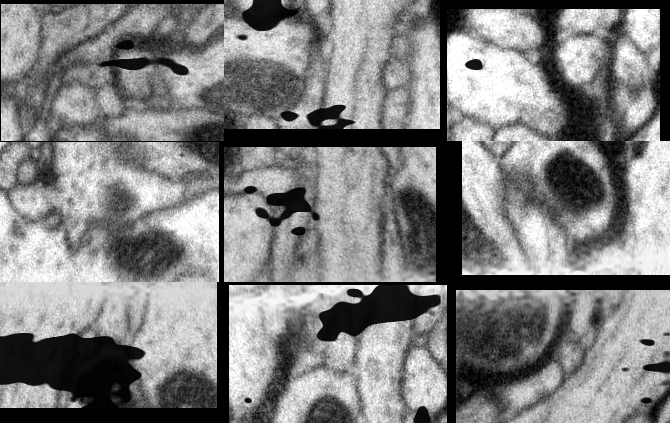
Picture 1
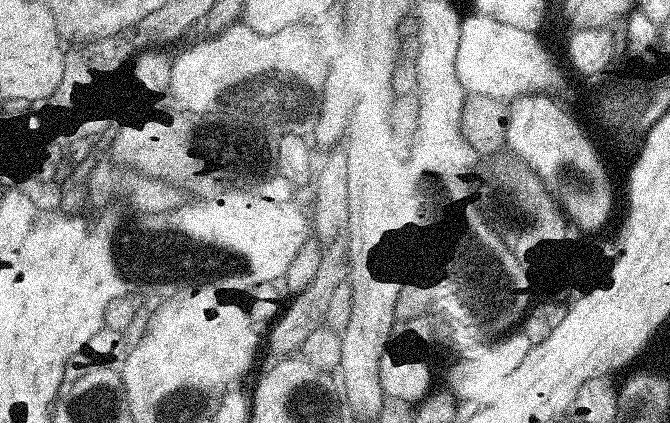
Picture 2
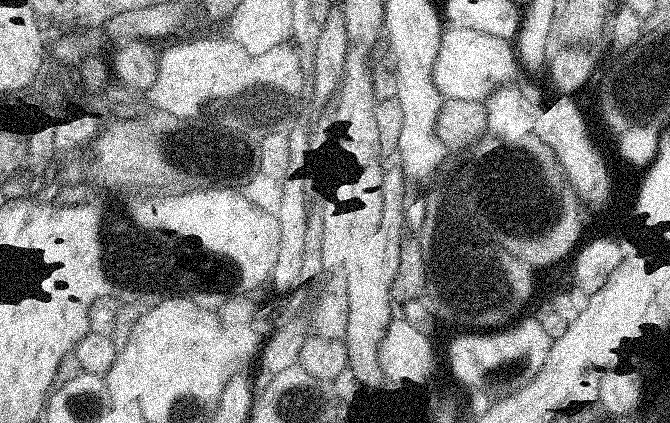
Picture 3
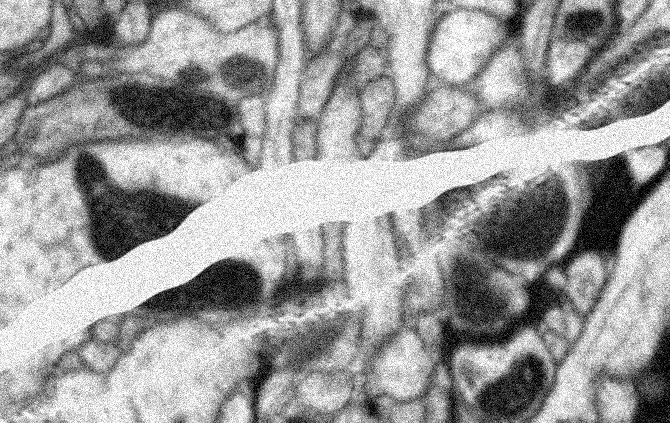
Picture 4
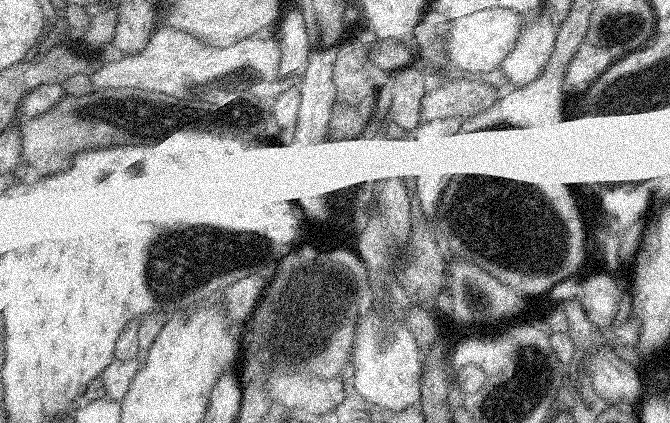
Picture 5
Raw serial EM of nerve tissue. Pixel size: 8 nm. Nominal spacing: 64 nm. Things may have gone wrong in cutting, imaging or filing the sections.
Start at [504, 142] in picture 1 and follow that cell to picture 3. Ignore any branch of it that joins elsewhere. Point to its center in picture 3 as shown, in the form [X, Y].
[459, 121]

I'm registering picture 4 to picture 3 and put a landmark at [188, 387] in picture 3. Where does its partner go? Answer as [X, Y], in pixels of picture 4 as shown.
[190, 405]

